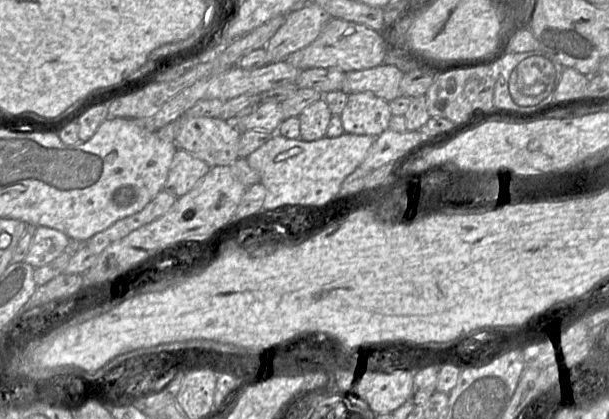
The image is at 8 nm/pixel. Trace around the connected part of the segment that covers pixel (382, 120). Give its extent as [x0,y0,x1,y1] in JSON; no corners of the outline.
[340,92,391,137]

